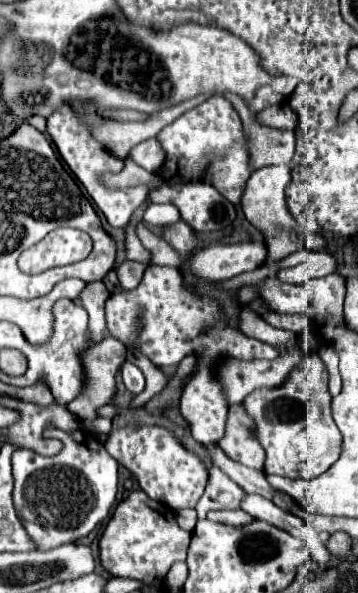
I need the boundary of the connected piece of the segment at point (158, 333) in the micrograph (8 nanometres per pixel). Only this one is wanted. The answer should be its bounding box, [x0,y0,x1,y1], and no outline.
[105,266,277,444]

